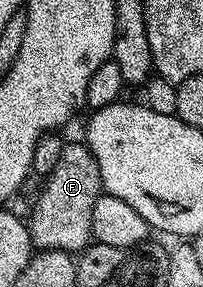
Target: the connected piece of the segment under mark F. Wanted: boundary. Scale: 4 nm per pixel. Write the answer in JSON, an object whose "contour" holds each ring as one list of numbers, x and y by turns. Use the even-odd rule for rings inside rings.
{"contour":[[68,142,59,155,57,165,46,172,47,184,35,203,29,218,32,244,39,251,79,253,92,242,93,205,101,194,99,166,86,142]]}

